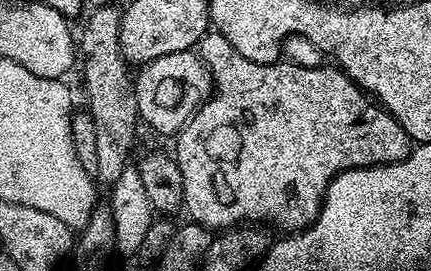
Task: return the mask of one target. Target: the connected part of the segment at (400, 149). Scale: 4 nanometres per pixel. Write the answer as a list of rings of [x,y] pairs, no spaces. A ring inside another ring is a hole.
[[[208,32],[198,44],[197,53],[207,66],[207,71],[211,73],[213,83],[213,93],[194,114],[190,120],[179,131],[174,139],[175,150],[173,157],[181,168],[181,176],[185,180],[185,214],[190,221],[201,224],[207,230],[218,232],[227,230],[230,226],[242,226],[244,224],[272,224],[276,222],[283,232],[298,232],[306,230],[315,217],[319,215],[319,209],[323,207],[323,198],[327,195],[329,184],[337,175],[346,170],[361,170],[364,168],[386,168],[392,162],[400,162],[411,155],[413,143],[411,137],[397,124],[395,117],[388,110],[383,109],[378,102],[369,100],[368,95],[364,94],[338,65],[331,66],[298,66],[295,62],[280,60],[273,64],[257,64],[253,60],[245,60],[225,36],[218,32]]]

